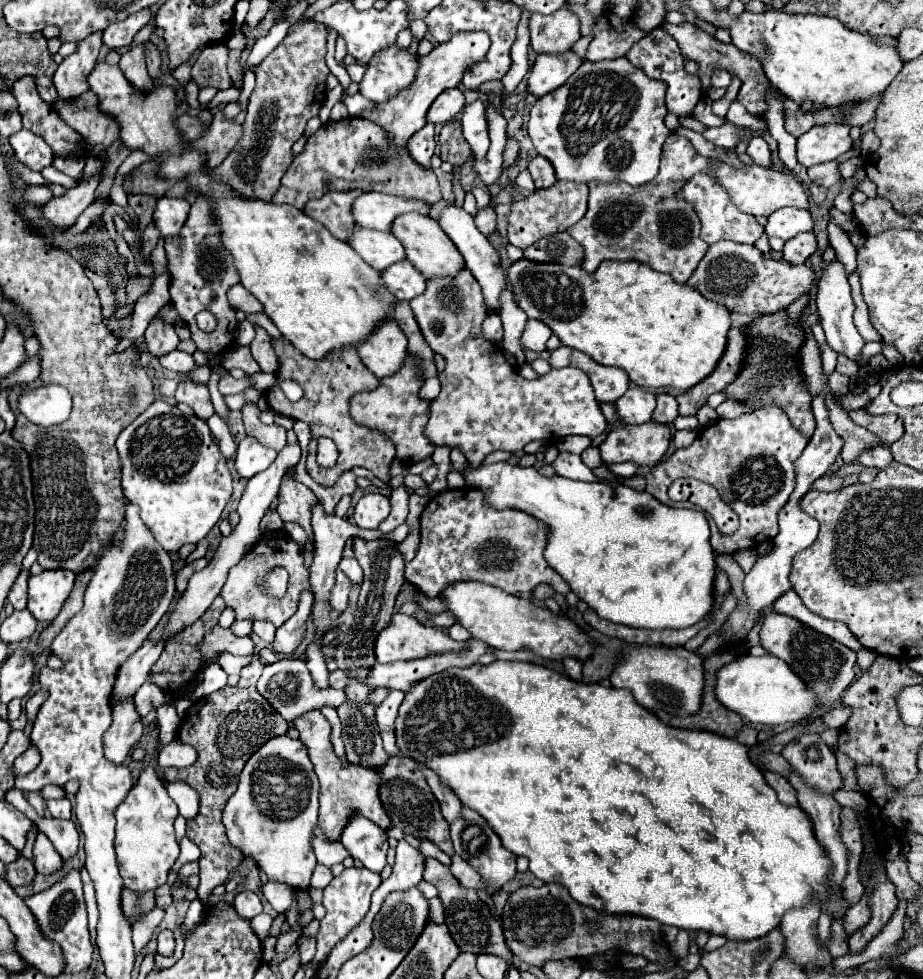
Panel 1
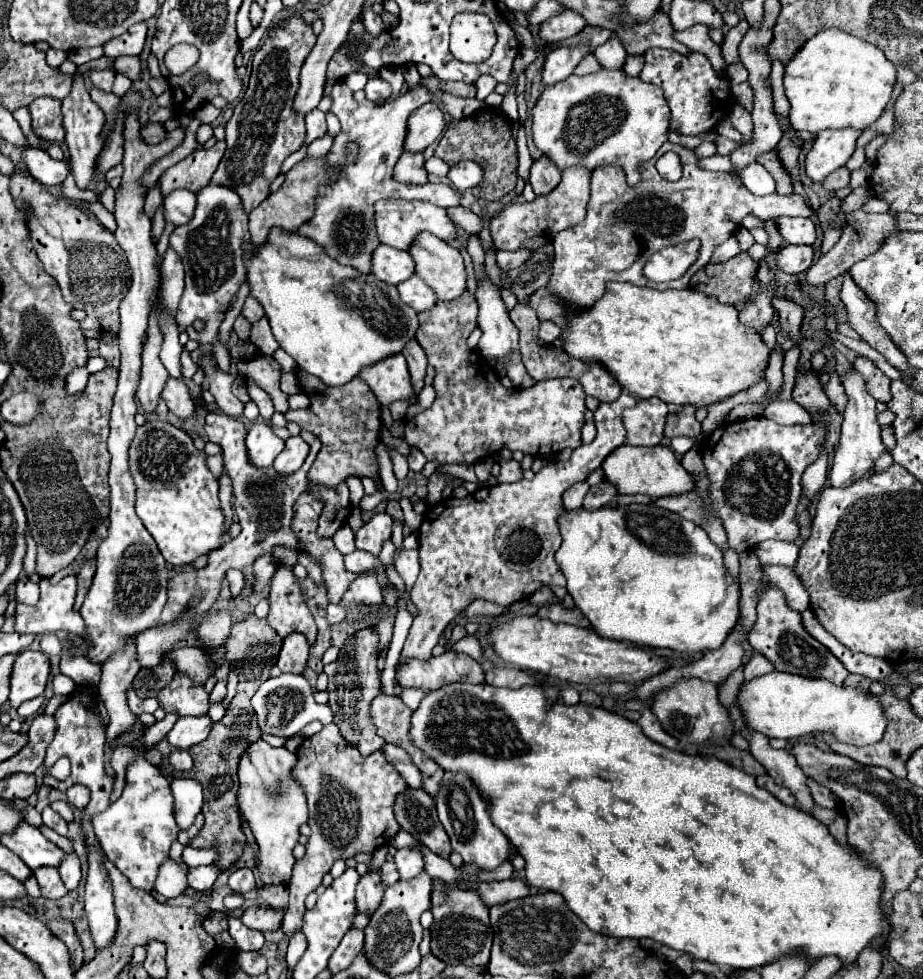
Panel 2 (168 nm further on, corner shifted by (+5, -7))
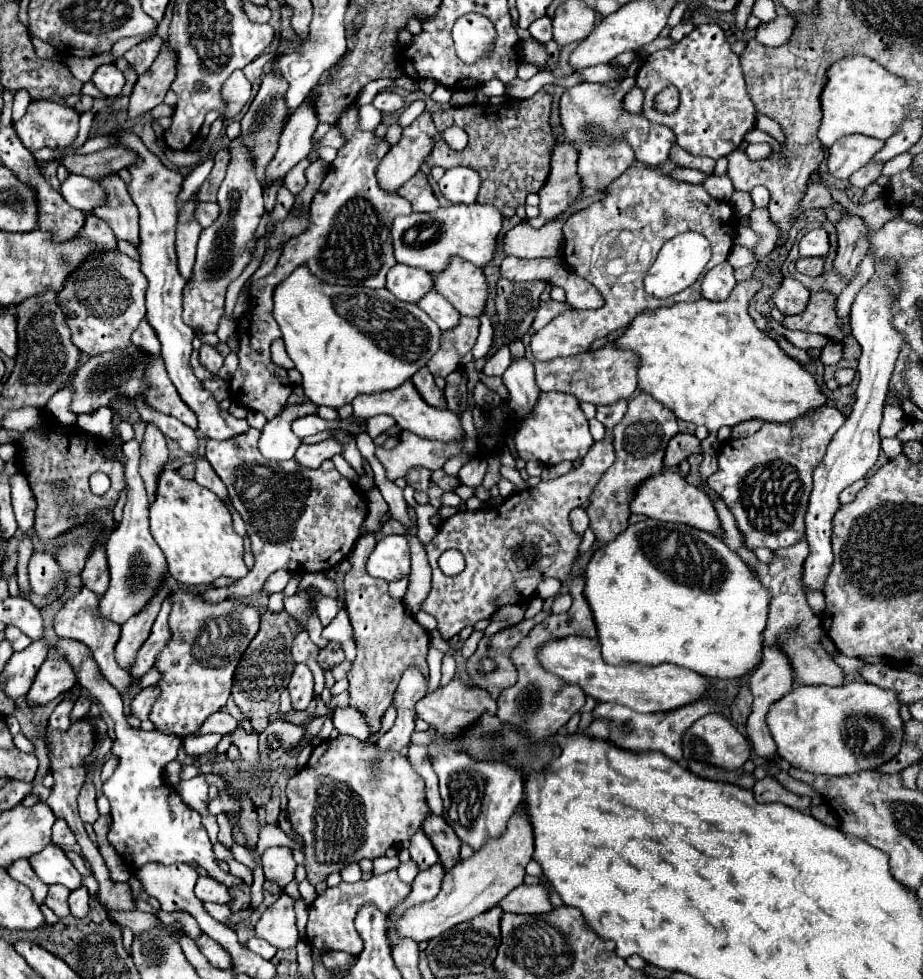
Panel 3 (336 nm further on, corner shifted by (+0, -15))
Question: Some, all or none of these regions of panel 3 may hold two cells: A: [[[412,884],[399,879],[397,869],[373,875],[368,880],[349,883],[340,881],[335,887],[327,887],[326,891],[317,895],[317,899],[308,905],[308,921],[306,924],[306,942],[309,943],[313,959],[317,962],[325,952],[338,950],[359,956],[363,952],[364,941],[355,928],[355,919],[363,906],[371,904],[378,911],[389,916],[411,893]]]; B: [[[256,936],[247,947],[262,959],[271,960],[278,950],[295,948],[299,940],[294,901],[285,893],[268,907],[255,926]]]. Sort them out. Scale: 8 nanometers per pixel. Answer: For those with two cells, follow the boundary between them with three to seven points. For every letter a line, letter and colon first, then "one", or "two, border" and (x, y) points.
A: one
B: two, border (256, 936), (270, 942), (277, 950)

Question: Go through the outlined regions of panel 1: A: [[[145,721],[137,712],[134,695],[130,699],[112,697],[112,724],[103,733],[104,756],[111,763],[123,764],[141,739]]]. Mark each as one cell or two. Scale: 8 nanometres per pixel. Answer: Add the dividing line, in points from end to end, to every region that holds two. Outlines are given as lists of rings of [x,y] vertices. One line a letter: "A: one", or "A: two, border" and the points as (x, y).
A: one

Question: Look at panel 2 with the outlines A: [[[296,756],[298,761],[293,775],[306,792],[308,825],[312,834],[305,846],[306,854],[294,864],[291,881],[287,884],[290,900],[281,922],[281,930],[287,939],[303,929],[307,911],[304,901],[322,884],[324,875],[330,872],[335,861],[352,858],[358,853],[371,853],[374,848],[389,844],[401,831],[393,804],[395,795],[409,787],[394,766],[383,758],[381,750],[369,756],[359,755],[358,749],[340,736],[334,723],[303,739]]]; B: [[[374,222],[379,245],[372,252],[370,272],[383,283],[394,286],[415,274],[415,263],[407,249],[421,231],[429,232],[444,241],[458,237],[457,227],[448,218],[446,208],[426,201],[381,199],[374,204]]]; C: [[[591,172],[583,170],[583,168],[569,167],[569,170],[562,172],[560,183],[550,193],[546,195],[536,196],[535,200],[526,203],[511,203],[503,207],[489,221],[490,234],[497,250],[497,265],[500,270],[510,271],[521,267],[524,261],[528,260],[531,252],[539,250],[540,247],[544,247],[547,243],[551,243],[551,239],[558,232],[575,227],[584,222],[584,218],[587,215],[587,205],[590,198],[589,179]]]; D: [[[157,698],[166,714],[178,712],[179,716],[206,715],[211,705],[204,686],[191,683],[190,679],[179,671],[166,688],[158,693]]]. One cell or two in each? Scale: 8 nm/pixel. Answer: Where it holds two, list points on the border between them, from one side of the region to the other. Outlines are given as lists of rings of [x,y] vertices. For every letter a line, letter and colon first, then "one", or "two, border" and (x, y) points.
A: one
B: two, border (379, 243), (384, 242), (389, 246), (406, 250)
C: two, border (497, 250), (513, 251), (524, 249), (530, 252)
D: one

